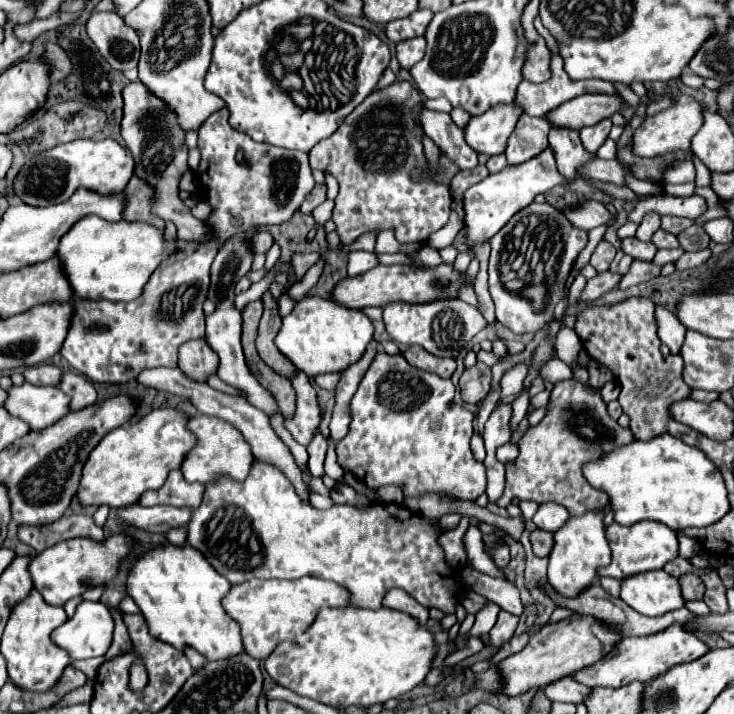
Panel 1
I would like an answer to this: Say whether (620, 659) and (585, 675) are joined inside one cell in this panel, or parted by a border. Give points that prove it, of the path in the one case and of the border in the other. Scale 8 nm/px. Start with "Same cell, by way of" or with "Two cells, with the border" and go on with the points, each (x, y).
Same cell, by way of (604, 674)

